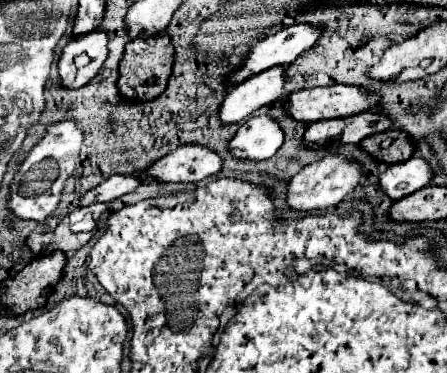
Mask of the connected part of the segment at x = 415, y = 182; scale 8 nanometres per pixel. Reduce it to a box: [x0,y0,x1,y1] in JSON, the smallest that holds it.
[379,156,431,200]

